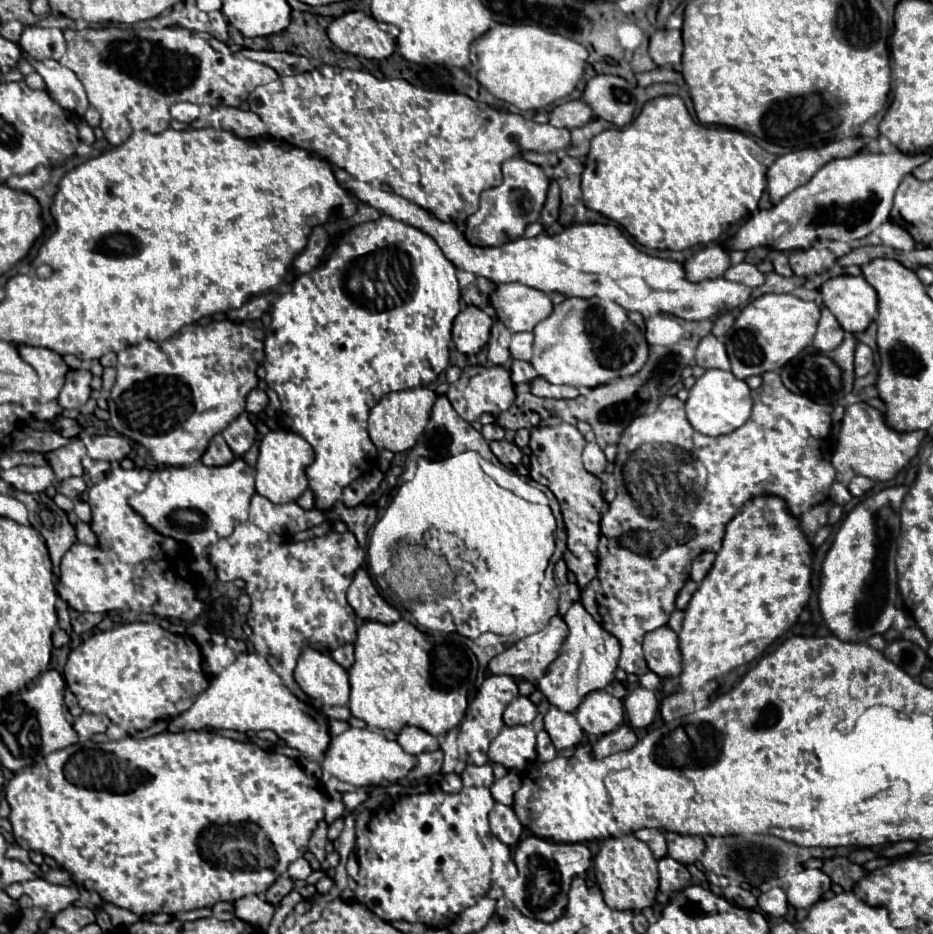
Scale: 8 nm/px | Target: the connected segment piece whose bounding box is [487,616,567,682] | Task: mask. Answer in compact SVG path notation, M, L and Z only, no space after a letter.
M555 616L549 620L549 624L539 630L537 634L531 634L523 640L519 640L517 644L511 644L505 652L497 654L495 658L489 660L487 668L493 672L493 674L507 674L507 676L513 676L513 678L521 678L521 680L529 680L529 682L537 682L549 668L549 664L557 658L560 647L567 636L567 626L565 622Z

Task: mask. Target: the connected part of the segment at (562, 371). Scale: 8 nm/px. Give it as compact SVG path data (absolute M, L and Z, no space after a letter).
M565 298L561 304L553 308L551 316L541 320L533 328L533 334L535 334L535 344L533 344L531 366L535 368L537 376L545 378L551 384L565 384L573 388L581 386L595 388L601 384L609 384L615 378L635 374L639 370L639 366L633 366L635 362L631 358L625 360L621 356L623 348L617 342L617 334L605 322L601 308L595 300Z

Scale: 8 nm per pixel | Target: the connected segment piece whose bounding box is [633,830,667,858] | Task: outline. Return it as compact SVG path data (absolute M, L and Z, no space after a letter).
M637 830L633 836L639 838L639 840L643 840L643 842L647 842L649 848L651 848L651 852L655 854L655 858L667 856L665 836L663 836L659 830Z

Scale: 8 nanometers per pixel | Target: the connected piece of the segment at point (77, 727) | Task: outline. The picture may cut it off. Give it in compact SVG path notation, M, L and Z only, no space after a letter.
M81 714L79 718L73 720L73 730L79 734L79 740L89 740L93 734L107 732L109 724L111 724L111 722L109 722L105 716Z

